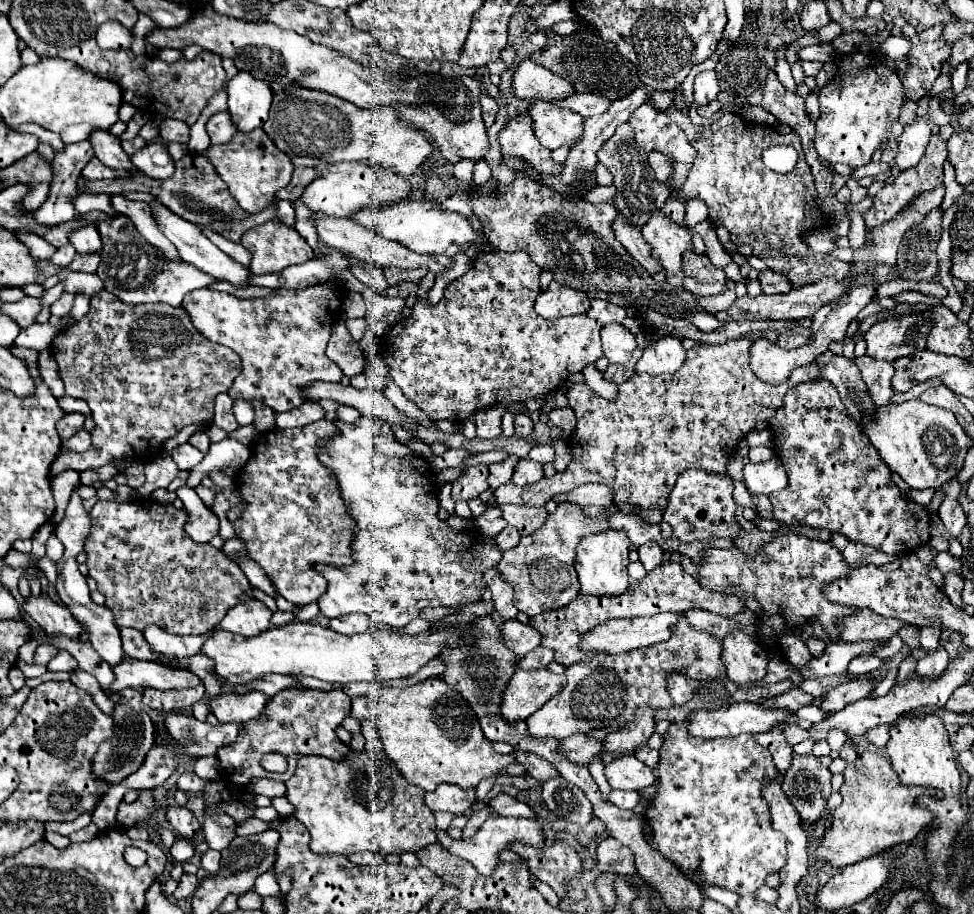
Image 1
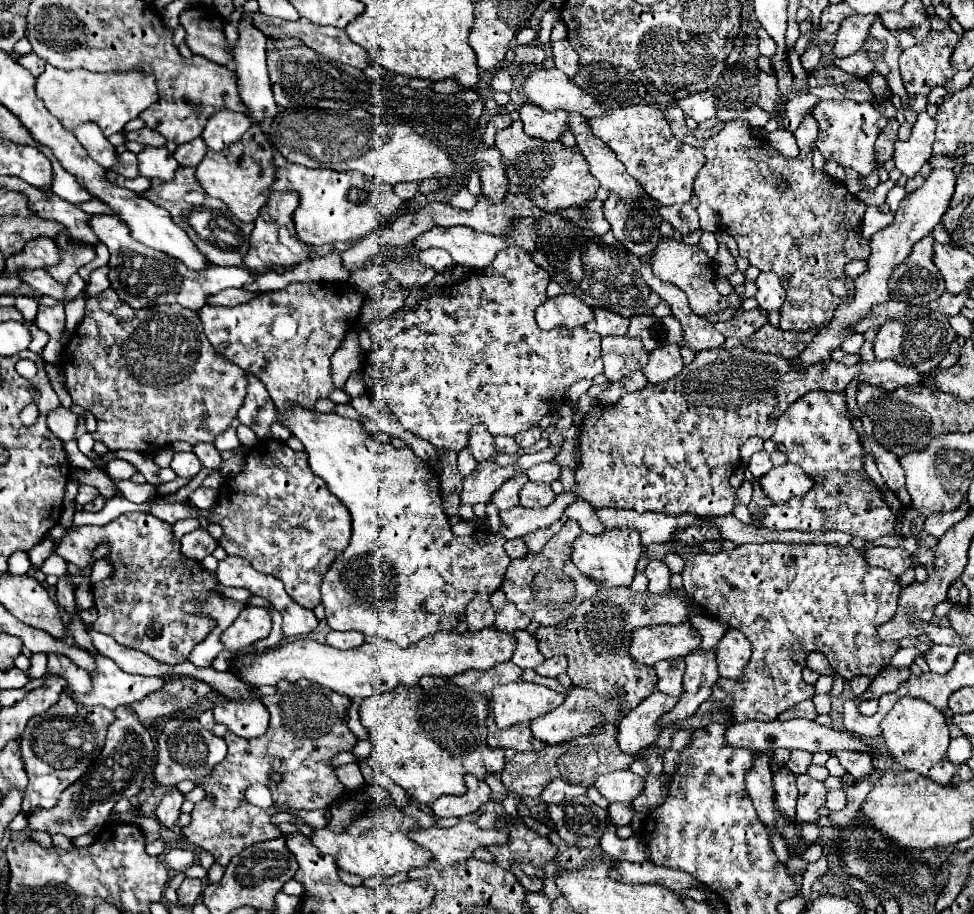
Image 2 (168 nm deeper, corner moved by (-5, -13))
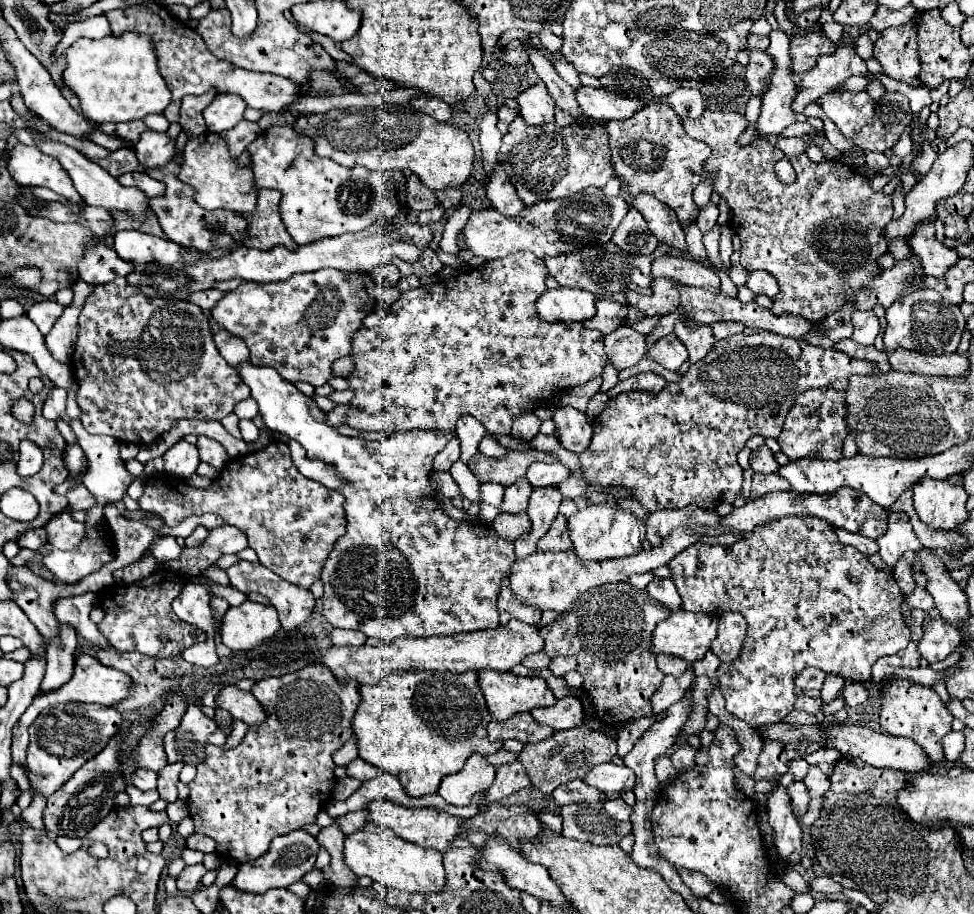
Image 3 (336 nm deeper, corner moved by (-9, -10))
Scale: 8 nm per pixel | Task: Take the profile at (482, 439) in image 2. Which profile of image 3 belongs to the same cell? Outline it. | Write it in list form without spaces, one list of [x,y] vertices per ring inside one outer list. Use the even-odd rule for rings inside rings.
[[[463,415],[463,417],[459,417],[459,421],[455,425],[455,435],[461,441],[461,457],[459,459],[467,463],[477,453],[477,447],[481,443],[481,439],[485,437],[485,429],[475,417]]]

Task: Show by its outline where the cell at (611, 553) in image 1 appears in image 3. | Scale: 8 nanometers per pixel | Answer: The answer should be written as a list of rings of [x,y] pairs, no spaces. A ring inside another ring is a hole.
[[[591,503],[585,509],[579,509],[571,517],[567,517],[569,537],[575,545],[575,553],[583,559],[601,561],[601,559],[615,559],[627,557],[641,549],[641,541],[645,539],[645,525],[639,517],[631,511],[619,509],[609,503]]]

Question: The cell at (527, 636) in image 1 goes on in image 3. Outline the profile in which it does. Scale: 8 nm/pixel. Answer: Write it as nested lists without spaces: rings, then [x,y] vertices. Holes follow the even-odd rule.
[[[539,651],[539,653],[535,653],[535,655],[527,657],[527,659],[523,659],[523,665],[525,665],[527,669],[533,669],[533,671],[543,669],[543,667],[549,667],[549,663],[551,663],[551,659],[549,659],[543,651]]]

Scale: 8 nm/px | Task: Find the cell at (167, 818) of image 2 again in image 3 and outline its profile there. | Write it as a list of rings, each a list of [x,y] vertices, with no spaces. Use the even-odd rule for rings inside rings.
[[[167,763],[159,773],[157,773],[157,791],[161,795],[161,799],[173,803],[177,801],[177,787],[175,783],[179,781],[179,771],[181,771],[183,763]]]

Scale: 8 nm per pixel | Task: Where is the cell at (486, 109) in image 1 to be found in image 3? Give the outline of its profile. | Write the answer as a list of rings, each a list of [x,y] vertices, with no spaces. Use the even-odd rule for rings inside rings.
[[[503,105],[501,109],[499,109],[499,123],[497,123],[497,127],[499,127],[499,131],[505,135],[507,133],[507,125],[517,117],[517,109],[511,109],[511,107],[507,107],[507,105]]]

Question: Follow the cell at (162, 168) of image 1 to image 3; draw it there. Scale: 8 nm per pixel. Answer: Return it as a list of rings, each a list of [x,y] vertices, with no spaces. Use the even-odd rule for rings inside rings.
[[[145,131],[137,141],[137,159],[145,167],[163,167],[173,157],[175,141],[167,133]]]

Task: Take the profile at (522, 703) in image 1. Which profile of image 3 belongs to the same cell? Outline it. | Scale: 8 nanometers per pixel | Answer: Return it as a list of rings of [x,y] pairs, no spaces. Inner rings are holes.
[[[481,669],[477,671],[477,675],[479,675],[479,687],[487,701],[487,707],[497,721],[505,721],[517,713],[531,711],[533,707],[549,707],[549,705],[555,705],[557,701],[541,677],[521,677],[509,671],[501,673],[495,669]]]

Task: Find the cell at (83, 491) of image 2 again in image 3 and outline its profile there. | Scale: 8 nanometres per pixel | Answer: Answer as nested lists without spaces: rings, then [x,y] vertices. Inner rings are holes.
[[[73,485],[67,491],[67,509],[69,511],[85,511],[91,505],[91,493],[87,493],[87,489],[83,489],[83,485]]]

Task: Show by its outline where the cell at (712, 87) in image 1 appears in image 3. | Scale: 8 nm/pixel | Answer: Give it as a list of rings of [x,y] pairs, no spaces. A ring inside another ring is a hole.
[[[675,89],[665,97],[665,103],[679,117],[701,117],[705,111],[705,99],[697,89]]]

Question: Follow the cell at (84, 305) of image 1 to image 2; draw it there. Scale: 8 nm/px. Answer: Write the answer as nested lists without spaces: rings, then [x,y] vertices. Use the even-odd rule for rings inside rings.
[[[107,266],[103,268],[97,268],[91,278],[89,278],[89,290],[87,294],[89,296],[99,296],[103,290],[109,288],[109,280],[107,280]]]

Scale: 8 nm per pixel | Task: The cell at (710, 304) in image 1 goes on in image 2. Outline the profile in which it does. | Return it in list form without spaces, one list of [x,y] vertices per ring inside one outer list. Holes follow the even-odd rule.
[[[661,238],[653,256],[651,256],[651,266],[657,278],[663,282],[679,286],[691,304],[691,310],[699,316],[707,314],[717,314],[723,310],[737,310],[739,308],[740,296],[732,292],[728,297],[723,297],[715,290],[715,270],[713,262],[707,256],[707,252],[699,246],[689,246],[685,242],[677,242],[675,238]]]

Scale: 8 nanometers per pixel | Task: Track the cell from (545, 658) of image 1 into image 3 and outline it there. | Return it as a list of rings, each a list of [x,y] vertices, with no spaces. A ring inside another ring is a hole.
[[[555,657],[553,661],[551,661],[551,665],[549,665],[549,669],[553,671],[553,675],[557,675],[557,677],[561,677],[561,675],[565,675],[567,671],[571,671],[571,669],[575,669],[577,667],[577,661],[575,661],[575,657]]]

